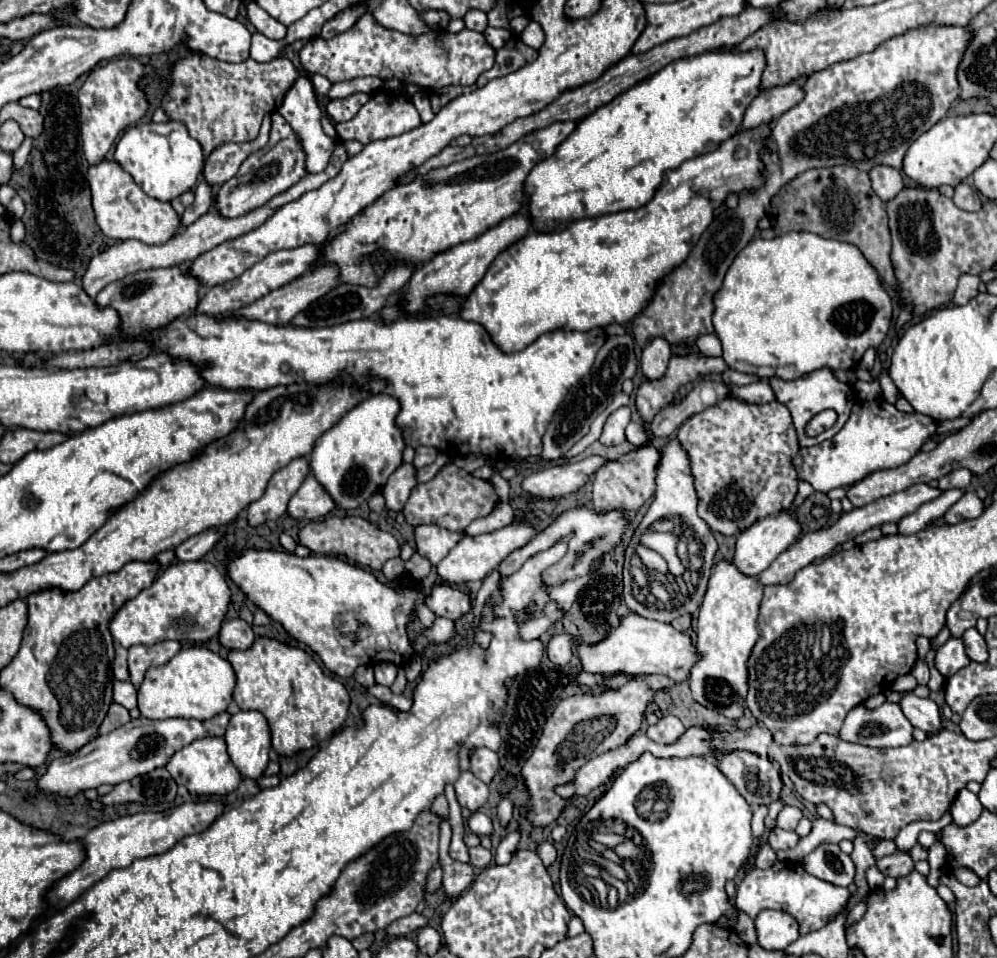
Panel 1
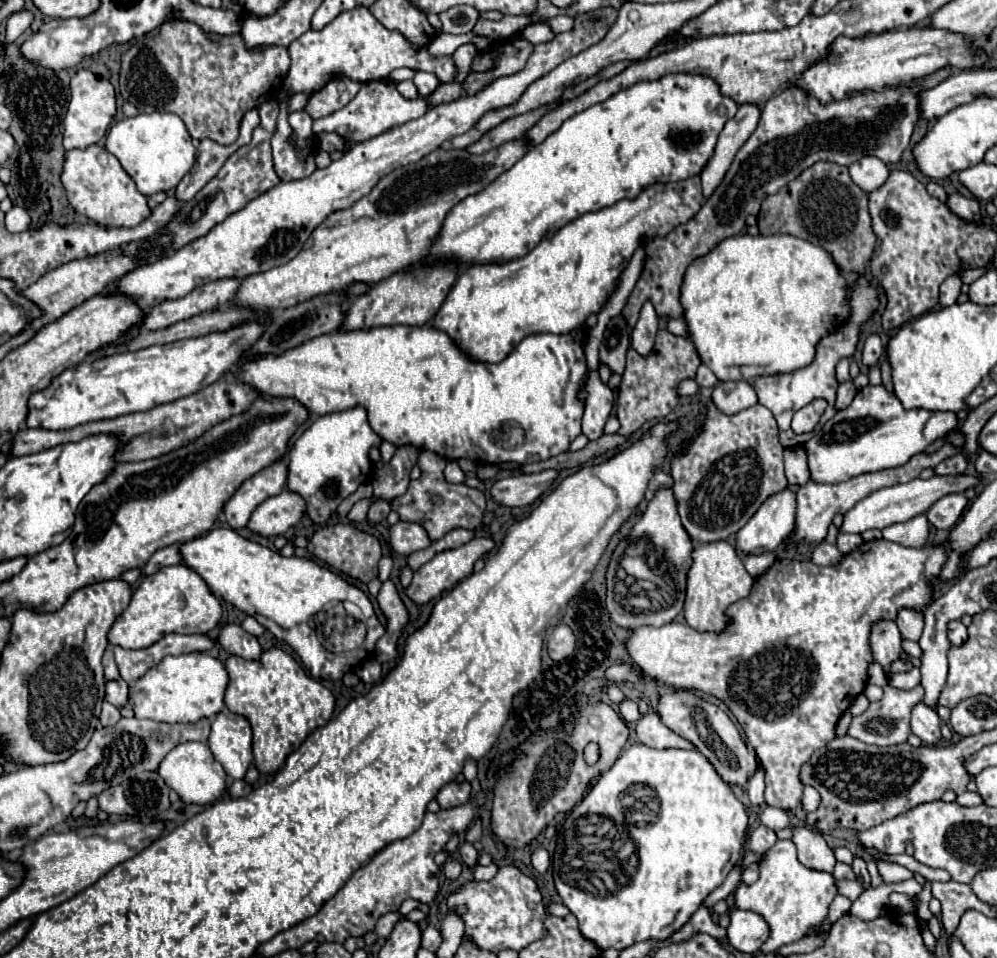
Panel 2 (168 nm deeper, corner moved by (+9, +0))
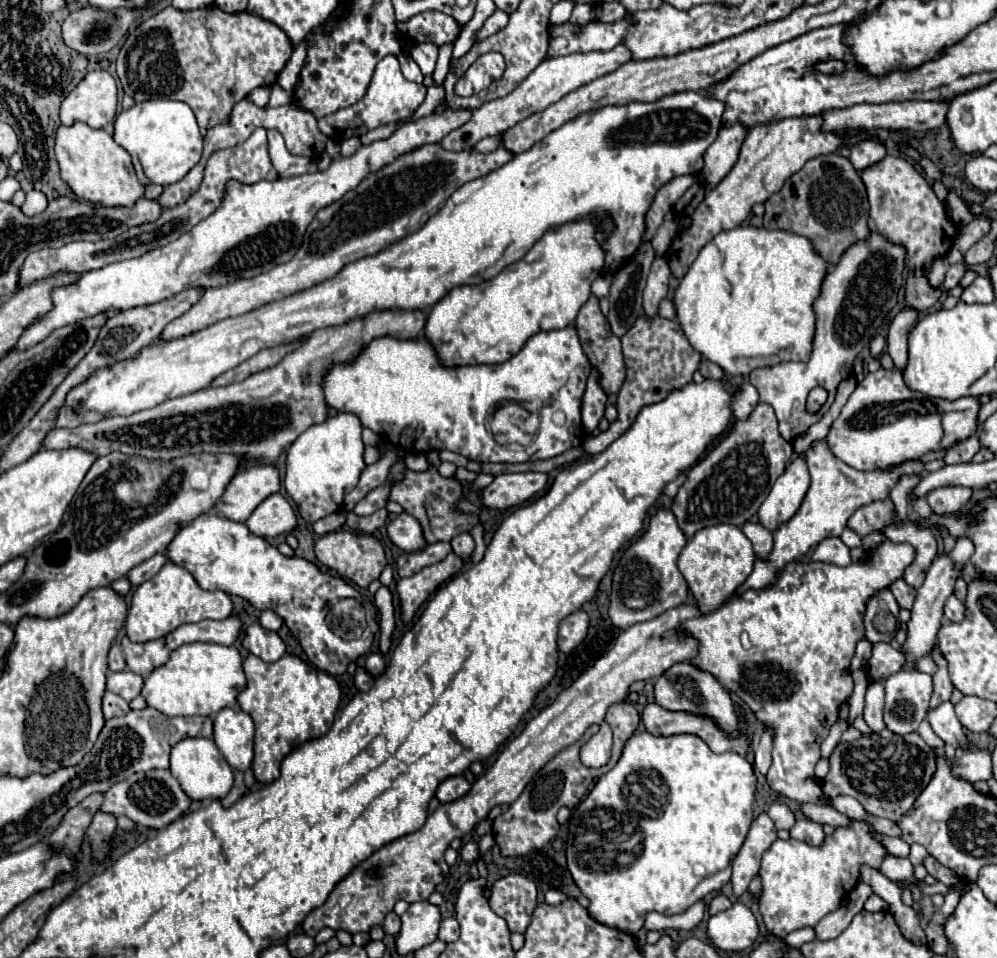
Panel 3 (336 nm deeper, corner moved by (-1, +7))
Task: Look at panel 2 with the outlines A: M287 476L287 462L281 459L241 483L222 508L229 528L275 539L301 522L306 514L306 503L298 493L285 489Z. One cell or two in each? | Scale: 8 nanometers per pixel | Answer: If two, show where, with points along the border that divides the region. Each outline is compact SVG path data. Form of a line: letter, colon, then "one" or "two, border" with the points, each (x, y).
A: two, border (284, 490), (266, 498), (251, 513), (245, 525), (246, 529)

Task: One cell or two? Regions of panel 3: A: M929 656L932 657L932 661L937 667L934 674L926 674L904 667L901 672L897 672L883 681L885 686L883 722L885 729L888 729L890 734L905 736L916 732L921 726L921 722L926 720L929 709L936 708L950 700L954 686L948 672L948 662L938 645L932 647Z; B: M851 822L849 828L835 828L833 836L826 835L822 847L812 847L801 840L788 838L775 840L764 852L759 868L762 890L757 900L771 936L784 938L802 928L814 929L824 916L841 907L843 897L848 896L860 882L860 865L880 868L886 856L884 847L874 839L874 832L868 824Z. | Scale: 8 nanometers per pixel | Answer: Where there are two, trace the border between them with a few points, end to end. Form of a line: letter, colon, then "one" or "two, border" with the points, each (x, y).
A: two, border (932, 675), (932, 693), (928, 705), (929, 708)
B: one

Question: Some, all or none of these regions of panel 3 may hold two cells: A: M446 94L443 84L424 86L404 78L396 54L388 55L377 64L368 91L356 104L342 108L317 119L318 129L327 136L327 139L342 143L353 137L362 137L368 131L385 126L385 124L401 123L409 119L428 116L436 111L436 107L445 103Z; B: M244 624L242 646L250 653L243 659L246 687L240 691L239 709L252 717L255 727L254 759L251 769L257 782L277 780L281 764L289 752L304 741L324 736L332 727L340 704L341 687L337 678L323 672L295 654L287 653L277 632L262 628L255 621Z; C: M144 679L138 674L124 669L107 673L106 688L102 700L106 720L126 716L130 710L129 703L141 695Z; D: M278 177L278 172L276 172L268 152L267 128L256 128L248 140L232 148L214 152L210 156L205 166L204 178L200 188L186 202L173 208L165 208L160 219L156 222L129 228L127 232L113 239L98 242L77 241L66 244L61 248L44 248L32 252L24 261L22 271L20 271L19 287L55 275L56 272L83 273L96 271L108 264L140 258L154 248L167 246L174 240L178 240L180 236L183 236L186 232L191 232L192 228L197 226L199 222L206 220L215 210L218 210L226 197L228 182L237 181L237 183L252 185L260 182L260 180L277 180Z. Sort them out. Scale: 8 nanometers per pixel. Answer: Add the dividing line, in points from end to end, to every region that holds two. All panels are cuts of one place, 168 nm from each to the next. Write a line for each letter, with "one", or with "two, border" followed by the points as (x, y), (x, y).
A: two, border (427, 87), (422, 103), (410, 116), (411, 118)
B: two, border (250, 653), (257, 655), (267, 662), (274, 661), (284, 653), (287, 653)
C: two, border (107, 691), (113, 691), (123, 697), (128, 703)
D: one

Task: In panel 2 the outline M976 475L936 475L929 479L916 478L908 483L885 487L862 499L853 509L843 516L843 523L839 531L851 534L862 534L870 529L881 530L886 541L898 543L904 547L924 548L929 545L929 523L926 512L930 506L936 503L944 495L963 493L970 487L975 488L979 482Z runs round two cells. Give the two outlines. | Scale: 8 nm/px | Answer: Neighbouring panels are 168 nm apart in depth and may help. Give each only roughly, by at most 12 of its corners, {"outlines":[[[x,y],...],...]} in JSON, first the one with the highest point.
{"outlines":[[[964,473],[882,488],[845,513],[862,534],[926,514],[944,495],[975,488]],[[926,514],[881,529],[904,547],[929,545]]]}

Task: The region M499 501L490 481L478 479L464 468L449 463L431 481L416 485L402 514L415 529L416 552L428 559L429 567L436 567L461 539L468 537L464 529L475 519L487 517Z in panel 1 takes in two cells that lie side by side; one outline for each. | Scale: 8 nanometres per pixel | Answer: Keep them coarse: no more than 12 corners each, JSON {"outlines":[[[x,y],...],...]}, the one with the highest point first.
{"outlines":[[[449,463],[402,509],[413,527],[462,531],[500,501]],[[435,524],[414,529],[416,552],[436,567],[461,539],[462,531]]]}

